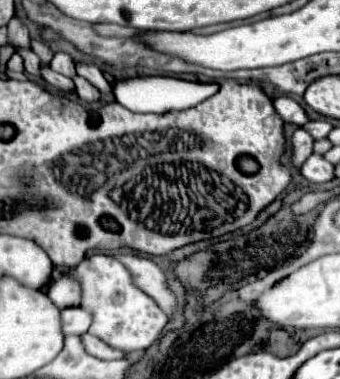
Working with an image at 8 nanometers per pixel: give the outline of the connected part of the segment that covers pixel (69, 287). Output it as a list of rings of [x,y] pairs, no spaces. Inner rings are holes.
[[[62,274],[58,282],[54,282],[52,290],[50,290],[50,300],[58,306],[58,308],[70,308],[70,306],[78,306],[80,304],[80,284],[76,280],[72,280],[70,276]]]

